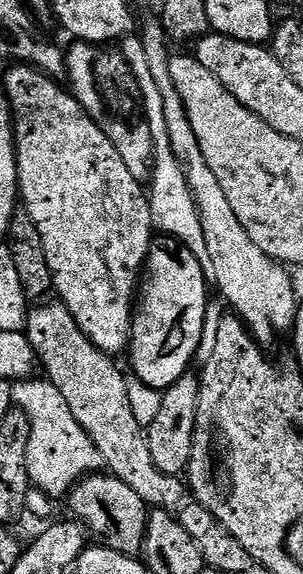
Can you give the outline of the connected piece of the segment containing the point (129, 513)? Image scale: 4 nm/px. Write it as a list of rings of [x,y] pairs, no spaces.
[[[96,472],[86,476],[71,489],[69,500],[71,509],[76,518],[81,522],[84,530],[95,537],[100,537],[106,548],[118,553],[139,555],[143,552],[143,540],[147,530],[149,506],[143,502],[141,495],[133,491],[121,479],[108,475],[106,472]]]

